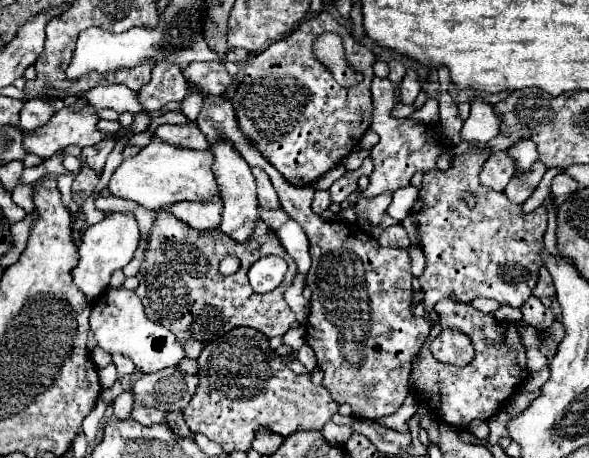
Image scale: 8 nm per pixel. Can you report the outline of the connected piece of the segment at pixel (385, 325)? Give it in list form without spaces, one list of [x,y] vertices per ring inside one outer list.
[[[205,96],[205,106],[197,116],[197,126],[209,140],[215,144],[217,140],[227,140],[233,148],[245,158],[251,168],[261,168],[273,182],[273,188],[279,196],[281,208],[305,230],[309,244],[311,244],[311,270],[307,274],[307,286],[311,288],[311,314],[307,320],[307,334],[305,340],[313,348],[319,368],[325,372],[323,386],[331,392],[337,404],[349,404],[355,418],[361,420],[381,420],[389,414],[395,414],[405,396],[409,394],[409,376],[411,376],[411,358],[421,350],[425,344],[431,322],[425,316],[413,314],[413,286],[411,286],[411,258],[407,250],[399,248],[383,248],[377,244],[373,236],[369,236],[357,224],[343,224],[343,222],[327,222],[321,216],[313,214],[311,200],[313,200],[313,186],[291,186],[287,180],[245,140],[243,132],[239,130],[233,104],[223,100],[221,96]]]

